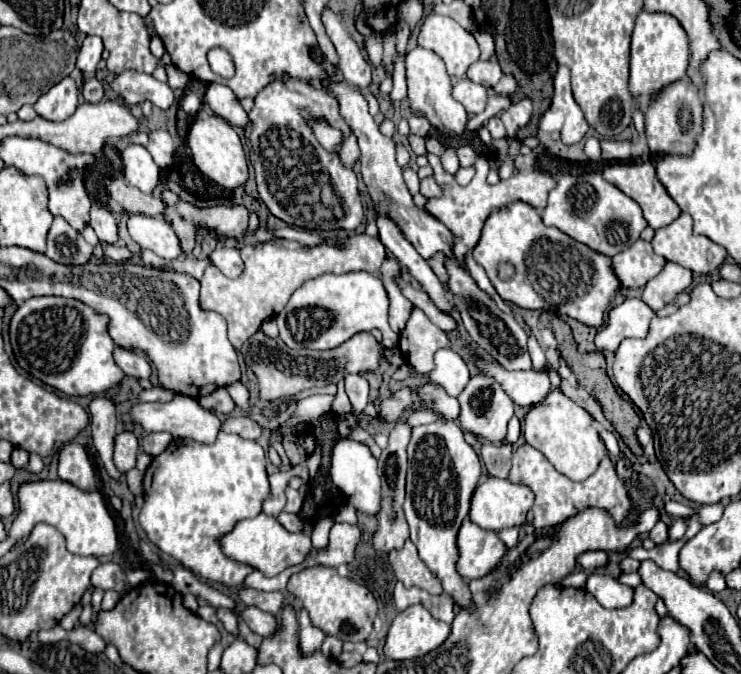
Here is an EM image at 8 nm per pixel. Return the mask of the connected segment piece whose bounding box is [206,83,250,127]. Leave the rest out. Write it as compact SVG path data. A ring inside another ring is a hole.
M210 83L208 91L206 91L206 103L208 107L222 119L226 119L230 125L236 127L246 127L250 123L248 113L242 109L238 97L234 95L234 91L226 85L220 83Z

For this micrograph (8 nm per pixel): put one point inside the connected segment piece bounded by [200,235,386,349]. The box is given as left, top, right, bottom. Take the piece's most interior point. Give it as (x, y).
(274, 270)

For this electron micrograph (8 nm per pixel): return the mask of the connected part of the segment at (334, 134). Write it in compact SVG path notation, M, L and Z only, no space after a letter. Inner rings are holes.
M314 121L312 127L314 127L314 133L316 133L318 141L320 141L328 151L334 151L336 145L342 141L342 133L340 133L338 129L330 127L330 125L324 123L324 121Z

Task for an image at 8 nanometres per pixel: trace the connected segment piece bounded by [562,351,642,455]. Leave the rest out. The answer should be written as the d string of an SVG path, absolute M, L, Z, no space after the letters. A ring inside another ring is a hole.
M594 351L594 355L588 355L588 353L586 353L586 355L570 353L570 355L562 355L562 359L568 363L568 367L572 369L572 373L576 375L578 383L580 383L584 389L588 389L588 391L598 399L598 403L600 403L602 409L604 409L604 417L606 417L606 419L612 423L612 427L620 433L622 441L630 447L630 451L632 451L634 455L642 455L642 447L640 447L640 443L638 443L638 439L636 439L636 427L640 425L640 417L638 417L638 413L634 411L632 403L628 403L628 401L622 399L622 395L616 391L616 387L612 385L610 377L606 375L604 355L602 355L600 351Z

